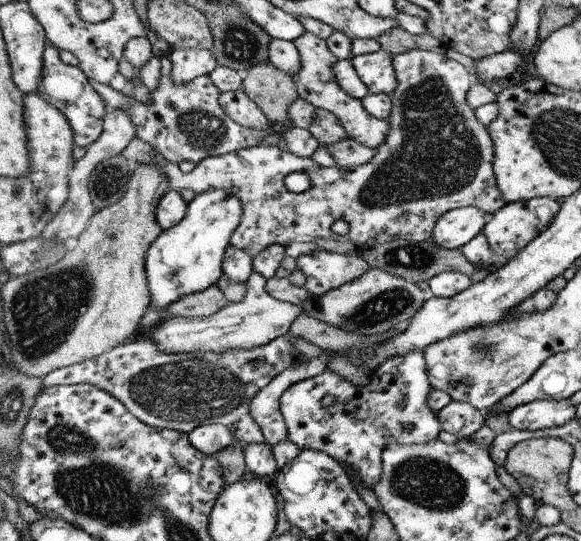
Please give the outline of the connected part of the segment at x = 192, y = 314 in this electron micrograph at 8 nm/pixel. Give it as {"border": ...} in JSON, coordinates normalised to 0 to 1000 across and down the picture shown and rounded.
{"border":[[[373,527],[346,538],[310,549],[299,562],[287,567],[291,588],[312,584],[315,588],[355,588],[384,571],[394,558],[384,538]]]}

